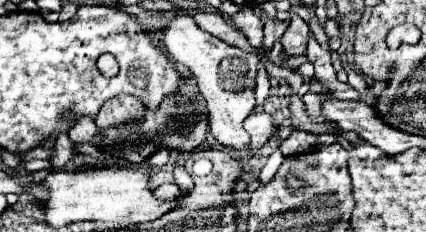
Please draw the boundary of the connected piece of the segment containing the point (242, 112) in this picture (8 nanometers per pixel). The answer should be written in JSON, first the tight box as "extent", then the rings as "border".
{"extent":[161,16,289,156],"border":[[[175,16],[167,28],[161,30],[163,34],[163,42],[167,52],[181,62],[183,66],[189,68],[191,78],[197,82],[199,92],[203,94],[203,98],[207,100],[207,108],[209,108],[209,132],[213,134],[213,138],[223,144],[229,146],[233,150],[245,152],[249,156],[253,156],[251,148],[249,148],[249,134],[243,128],[243,120],[253,112],[255,108],[255,86],[257,86],[257,66],[261,62],[263,54],[269,54],[269,50],[273,48],[273,44],[283,36],[283,32],[287,30],[289,22],[281,22],[281,20],[267,20],[265,32],[263,32],[263,46],[257,52],[245,52],[241,48],[223,44],[219,38],[211,36],[209,32],[203,32],[193,18],[189,16]]]}

